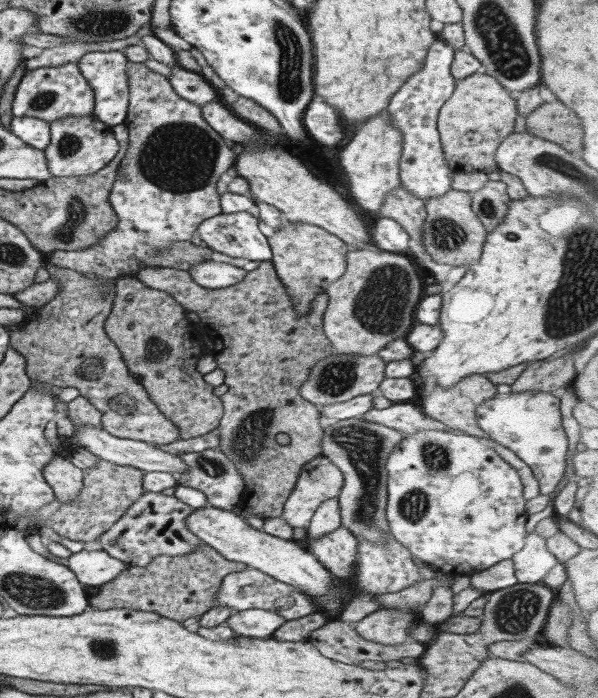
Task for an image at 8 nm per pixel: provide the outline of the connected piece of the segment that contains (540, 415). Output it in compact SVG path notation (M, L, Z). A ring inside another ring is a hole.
M542 391L511 393L504 398L496 394L480 403L475 411L480 429L530 467L539 482L540 495L551 495L564 476L568 451L568 438L560 415L560 399Z

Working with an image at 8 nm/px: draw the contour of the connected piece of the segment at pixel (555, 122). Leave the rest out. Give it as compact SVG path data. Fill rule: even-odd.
M546 102L526 116L527 131L534 136L558 144L566 151L581 155L582 124L580 118L562 102Z

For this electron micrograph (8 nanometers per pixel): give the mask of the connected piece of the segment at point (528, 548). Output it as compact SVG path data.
M536 531L527 534L523 549L512 557L517 582L541 584L543 578L558 564L558 559L547 549L547 538Z

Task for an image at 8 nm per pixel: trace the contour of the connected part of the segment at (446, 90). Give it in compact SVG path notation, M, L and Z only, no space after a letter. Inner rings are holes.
M435 39L427 52L423 67L406 80L405 85L390 99L386 108L390 113L391 123L403 134L403 149L399 164L401 184L408 192L424 200L442 196L452 189L455 171L446 162L437 120L441 106L451 97L458 81L451 73L455 51L449 44Z

